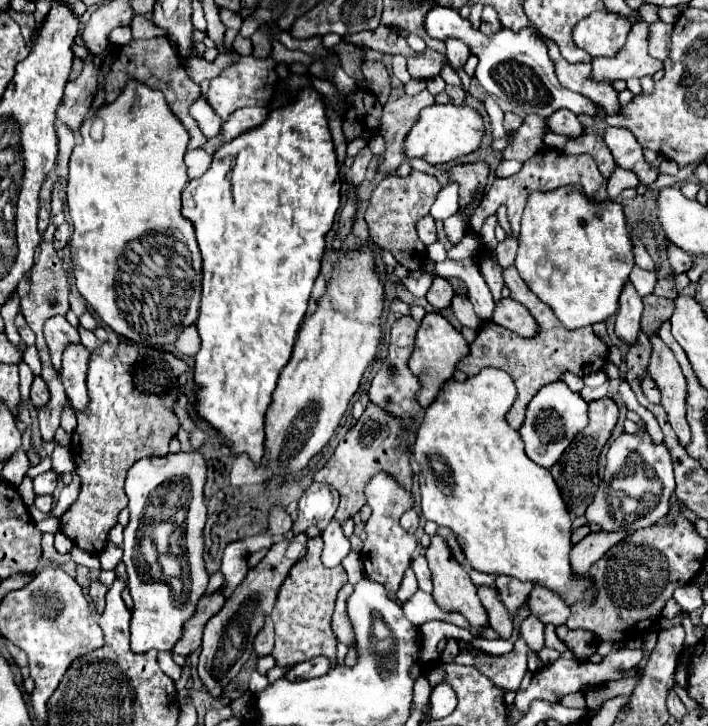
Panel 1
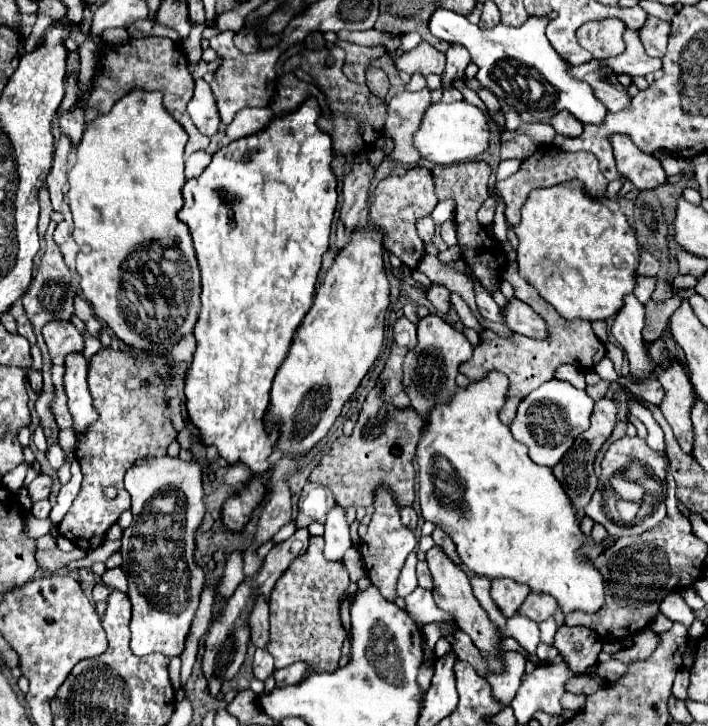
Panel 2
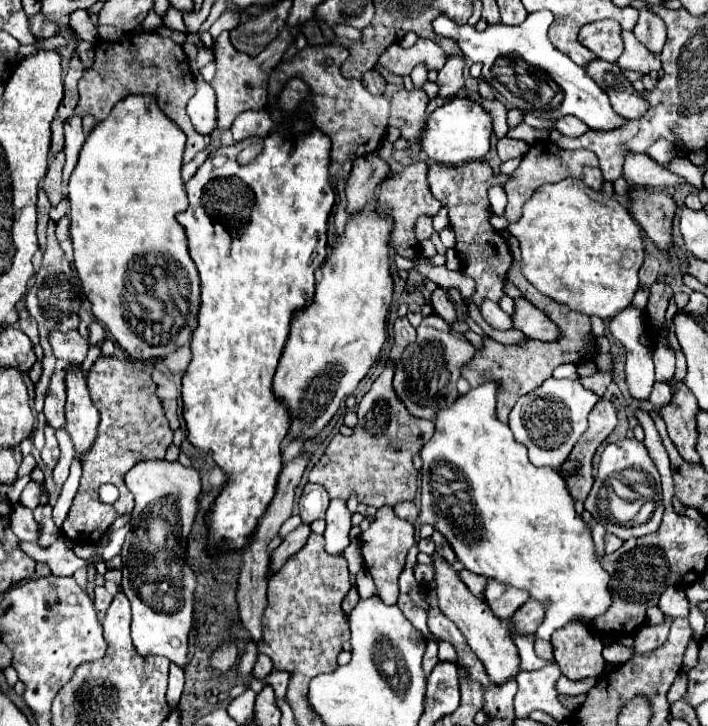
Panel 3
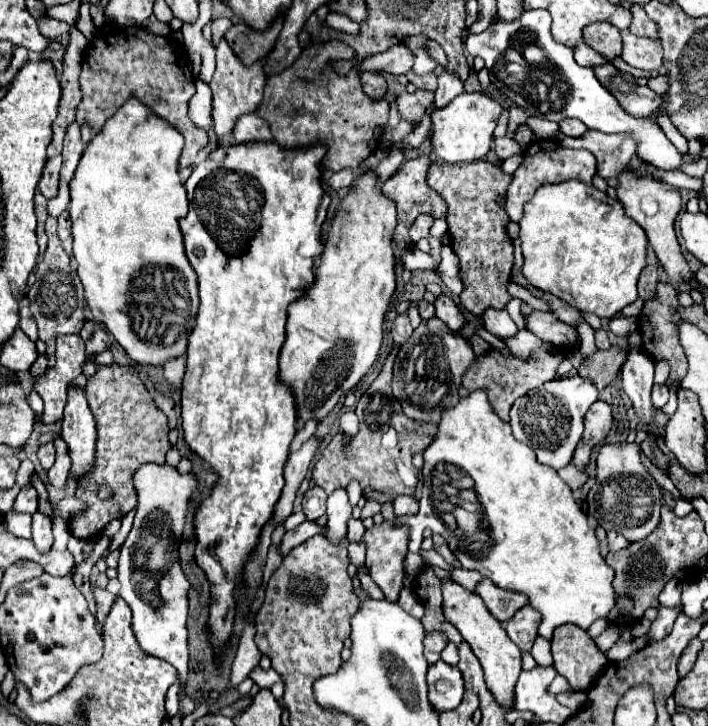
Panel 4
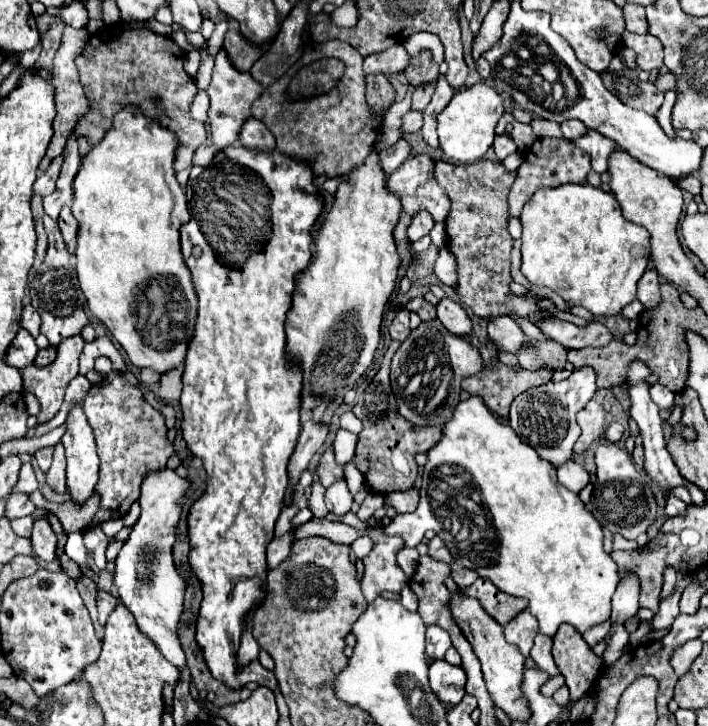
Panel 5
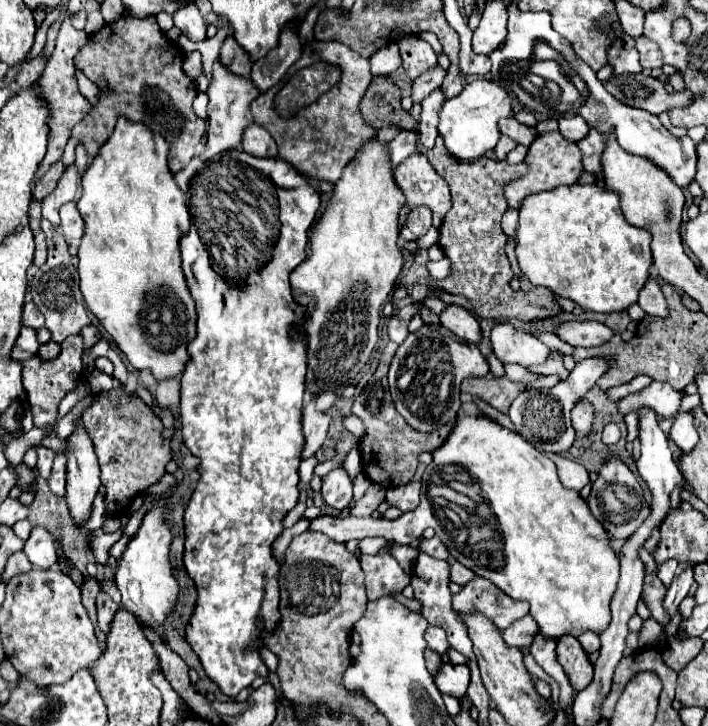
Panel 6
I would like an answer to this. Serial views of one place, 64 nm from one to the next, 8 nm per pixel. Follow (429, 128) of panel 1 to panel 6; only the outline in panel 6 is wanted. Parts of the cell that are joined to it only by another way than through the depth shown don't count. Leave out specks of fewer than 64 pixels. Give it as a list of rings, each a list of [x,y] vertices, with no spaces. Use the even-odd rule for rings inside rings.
[[[480,78],[466,84],[458,96],[450,98],[442,106],[438,132],[444,138],[444,144],[450,156],[458,160],[478,160],[480,156],[484,156],[488,150],[496,146],[500,138],[498,120],[508,118],[508,116],[512,116],[508,92],[504,92],[502,86]]]

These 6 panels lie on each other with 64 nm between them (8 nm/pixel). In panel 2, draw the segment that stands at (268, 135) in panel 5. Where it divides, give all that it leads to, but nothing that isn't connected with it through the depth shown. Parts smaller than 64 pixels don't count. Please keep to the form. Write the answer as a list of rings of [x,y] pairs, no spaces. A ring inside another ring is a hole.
[[[244,108],[226,126],[226,136],[230,140],[236,140],[236,138],[244,138],[248,134],[256,134],[272,120],[272,116],[274,116],[274,112],[270,108]]]

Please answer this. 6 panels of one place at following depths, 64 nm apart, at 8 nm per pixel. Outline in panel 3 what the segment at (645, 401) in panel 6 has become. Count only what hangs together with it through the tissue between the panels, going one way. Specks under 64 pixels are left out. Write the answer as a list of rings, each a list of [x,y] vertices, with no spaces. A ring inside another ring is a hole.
[[[656,382],[656,384],[654,384],[654,390],[652,390],[652,394],[650,394],[648,400],[650,400],[656,408],[662,406],[662,404],[666,404],[666,402],[670,400],[670,388],[668,388],[668,384],[666,384],[666,382]]]

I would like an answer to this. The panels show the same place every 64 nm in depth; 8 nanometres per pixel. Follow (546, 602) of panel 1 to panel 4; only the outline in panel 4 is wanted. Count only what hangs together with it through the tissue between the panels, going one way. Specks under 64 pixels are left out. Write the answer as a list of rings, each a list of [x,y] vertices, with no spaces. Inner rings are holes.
[[[530,604],[520,608],[510,620],[508,620],[508,636],[514,644],[520,646],[520,650],[530,650],[532,640],[538,636],[536,630],[540,626],[540,612],[536,612]]]

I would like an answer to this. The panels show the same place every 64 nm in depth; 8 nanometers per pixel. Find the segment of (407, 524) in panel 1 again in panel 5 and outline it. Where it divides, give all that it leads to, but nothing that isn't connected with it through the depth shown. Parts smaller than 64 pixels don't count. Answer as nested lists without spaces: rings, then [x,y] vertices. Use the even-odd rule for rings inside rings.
[[[406,490],[406,492],[392,492],[386,496],[386,504],[394,506],[396,512],[414,512],[418,508],[418,490]]]

